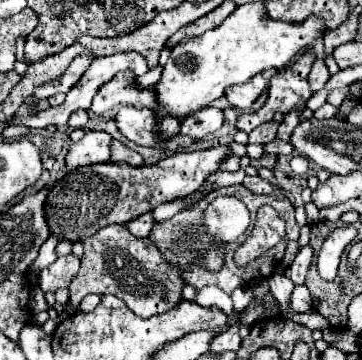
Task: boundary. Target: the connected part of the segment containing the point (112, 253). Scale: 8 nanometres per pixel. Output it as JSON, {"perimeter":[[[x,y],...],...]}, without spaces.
{"perimeter":[[[108,225],[96,235],[88,237],[84,243],[84,257],[78,275],[70,283],[70,303],[74,307],[90,295],[112,293],[120,297],[138,317],[154,317],[174,309],[182,301],[182,273],[170,265],[156,245],[144,237],[134,237],[126,225]]]}

